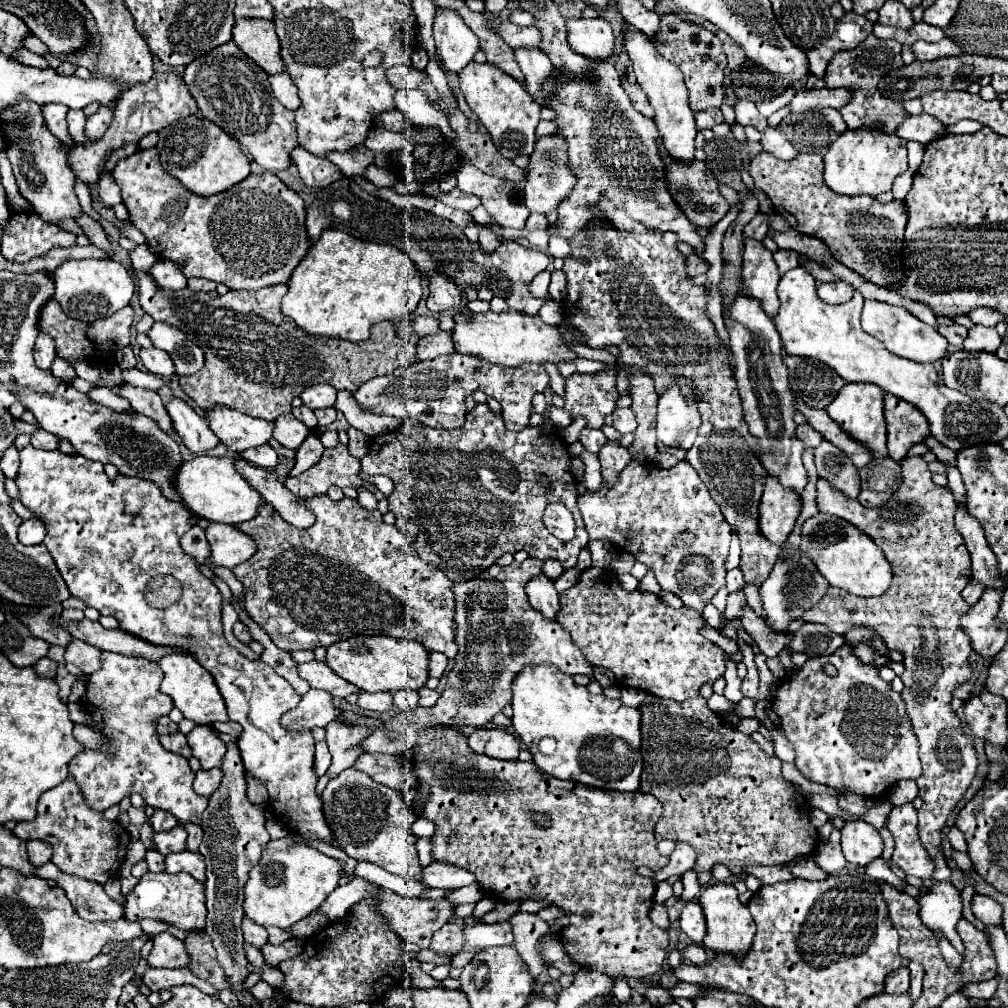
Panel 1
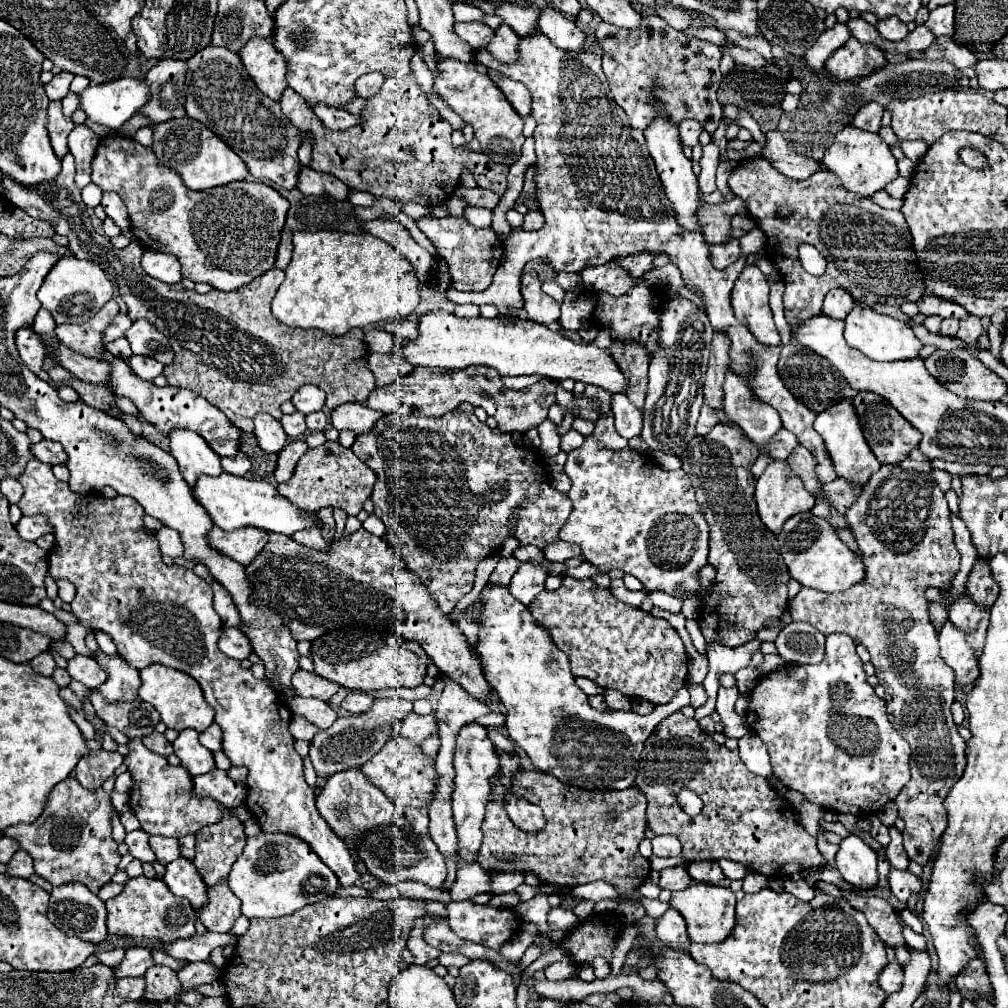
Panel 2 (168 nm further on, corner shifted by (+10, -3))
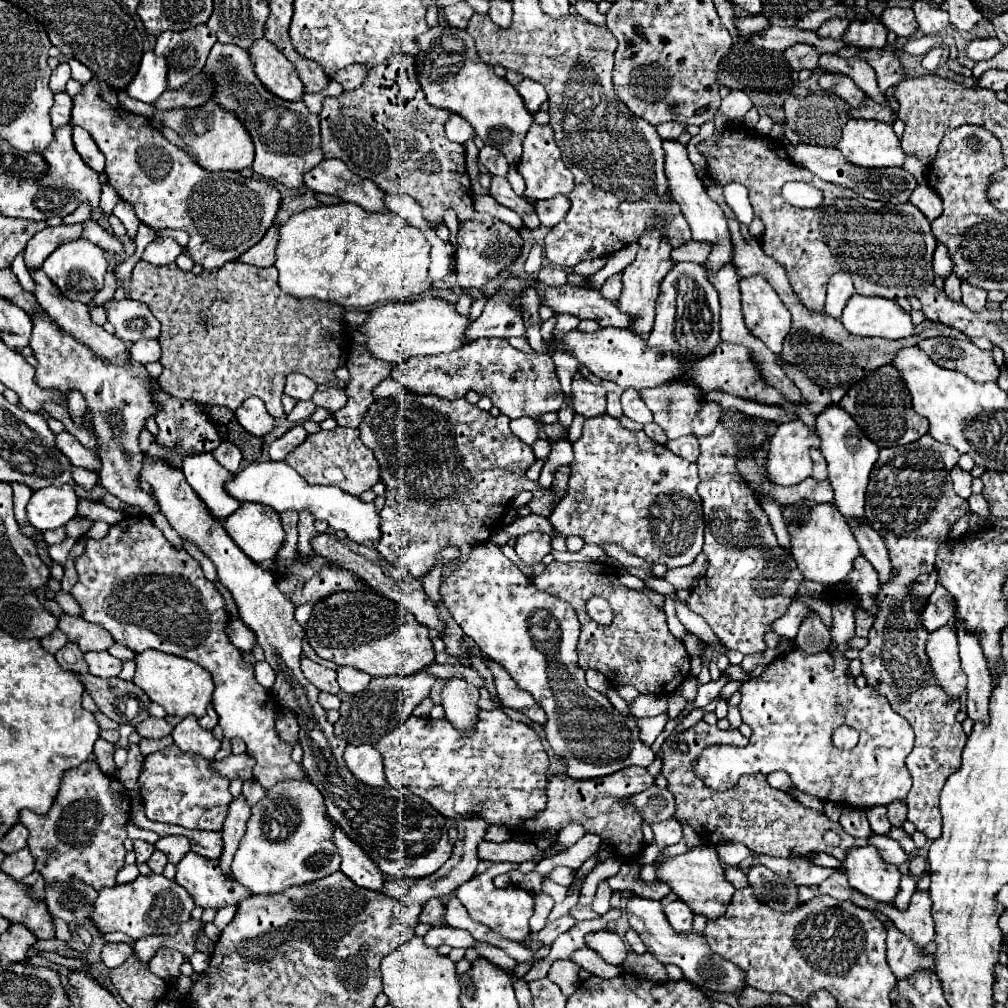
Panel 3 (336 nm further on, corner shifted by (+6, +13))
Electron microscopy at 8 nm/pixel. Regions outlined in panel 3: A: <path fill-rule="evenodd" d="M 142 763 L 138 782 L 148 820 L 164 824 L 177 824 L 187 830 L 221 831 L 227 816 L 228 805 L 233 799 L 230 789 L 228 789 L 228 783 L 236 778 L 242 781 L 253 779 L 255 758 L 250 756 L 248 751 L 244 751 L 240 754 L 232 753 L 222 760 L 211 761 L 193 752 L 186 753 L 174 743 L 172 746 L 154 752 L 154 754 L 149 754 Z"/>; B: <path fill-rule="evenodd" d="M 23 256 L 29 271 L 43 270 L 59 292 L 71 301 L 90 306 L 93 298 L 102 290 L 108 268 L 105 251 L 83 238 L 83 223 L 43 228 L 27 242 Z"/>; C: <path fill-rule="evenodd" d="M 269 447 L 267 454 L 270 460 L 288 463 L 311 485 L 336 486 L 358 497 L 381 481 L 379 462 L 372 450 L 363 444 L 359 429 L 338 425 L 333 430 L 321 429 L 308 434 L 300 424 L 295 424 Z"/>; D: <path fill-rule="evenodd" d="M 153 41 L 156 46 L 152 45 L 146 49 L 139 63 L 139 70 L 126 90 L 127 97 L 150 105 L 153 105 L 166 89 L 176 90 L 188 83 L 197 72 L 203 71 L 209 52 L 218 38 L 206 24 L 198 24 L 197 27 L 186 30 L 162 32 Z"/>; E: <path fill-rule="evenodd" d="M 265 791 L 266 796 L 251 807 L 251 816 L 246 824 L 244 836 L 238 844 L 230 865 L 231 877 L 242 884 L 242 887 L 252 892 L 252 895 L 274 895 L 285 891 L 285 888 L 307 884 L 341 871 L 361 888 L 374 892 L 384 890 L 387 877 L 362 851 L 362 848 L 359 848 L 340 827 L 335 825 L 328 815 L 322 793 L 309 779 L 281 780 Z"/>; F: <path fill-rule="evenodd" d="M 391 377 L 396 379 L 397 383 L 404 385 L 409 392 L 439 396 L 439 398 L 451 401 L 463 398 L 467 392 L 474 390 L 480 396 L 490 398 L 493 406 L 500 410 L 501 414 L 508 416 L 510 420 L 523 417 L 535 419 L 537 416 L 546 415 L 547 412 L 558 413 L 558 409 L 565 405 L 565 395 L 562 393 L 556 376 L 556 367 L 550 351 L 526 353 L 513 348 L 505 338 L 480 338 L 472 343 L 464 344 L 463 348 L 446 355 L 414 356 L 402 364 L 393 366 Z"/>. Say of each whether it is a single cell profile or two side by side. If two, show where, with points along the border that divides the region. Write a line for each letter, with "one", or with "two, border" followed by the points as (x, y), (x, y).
A: two, border (211, 761), (210, 766), (229, 780)
B: two, border (82, 237), (62, 243), (41, 264), (41, 268)
C: two, border (308, 434), (285, 456), (284, 460)
D: two, border (151, 46), (152, 50), (156, 54), (162, 55), (168, 64), (167, 88)
E: two, border (336, 826), (333, 829), (332, 839), (341, 858), (340, 870)
F: one

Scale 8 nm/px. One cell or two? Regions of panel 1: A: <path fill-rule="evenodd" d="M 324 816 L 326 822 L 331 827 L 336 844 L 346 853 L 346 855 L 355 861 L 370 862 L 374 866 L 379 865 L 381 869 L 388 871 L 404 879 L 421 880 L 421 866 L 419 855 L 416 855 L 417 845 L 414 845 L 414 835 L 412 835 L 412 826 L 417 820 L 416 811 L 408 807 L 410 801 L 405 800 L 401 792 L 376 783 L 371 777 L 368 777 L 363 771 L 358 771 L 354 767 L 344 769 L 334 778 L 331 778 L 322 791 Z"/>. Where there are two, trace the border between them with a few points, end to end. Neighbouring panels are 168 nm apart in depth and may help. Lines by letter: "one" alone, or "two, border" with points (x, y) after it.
A: one

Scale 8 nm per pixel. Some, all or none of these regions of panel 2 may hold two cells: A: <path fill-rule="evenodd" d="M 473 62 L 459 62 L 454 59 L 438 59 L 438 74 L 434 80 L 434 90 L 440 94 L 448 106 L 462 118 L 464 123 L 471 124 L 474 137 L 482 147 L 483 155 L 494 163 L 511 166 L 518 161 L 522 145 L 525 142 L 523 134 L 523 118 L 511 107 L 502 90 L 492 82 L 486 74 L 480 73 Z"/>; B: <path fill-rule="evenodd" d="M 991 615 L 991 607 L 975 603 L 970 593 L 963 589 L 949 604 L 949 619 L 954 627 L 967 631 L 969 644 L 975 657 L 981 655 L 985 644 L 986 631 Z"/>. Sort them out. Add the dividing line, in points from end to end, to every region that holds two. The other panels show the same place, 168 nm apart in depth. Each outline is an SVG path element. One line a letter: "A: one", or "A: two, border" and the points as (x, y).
A: one
B: one

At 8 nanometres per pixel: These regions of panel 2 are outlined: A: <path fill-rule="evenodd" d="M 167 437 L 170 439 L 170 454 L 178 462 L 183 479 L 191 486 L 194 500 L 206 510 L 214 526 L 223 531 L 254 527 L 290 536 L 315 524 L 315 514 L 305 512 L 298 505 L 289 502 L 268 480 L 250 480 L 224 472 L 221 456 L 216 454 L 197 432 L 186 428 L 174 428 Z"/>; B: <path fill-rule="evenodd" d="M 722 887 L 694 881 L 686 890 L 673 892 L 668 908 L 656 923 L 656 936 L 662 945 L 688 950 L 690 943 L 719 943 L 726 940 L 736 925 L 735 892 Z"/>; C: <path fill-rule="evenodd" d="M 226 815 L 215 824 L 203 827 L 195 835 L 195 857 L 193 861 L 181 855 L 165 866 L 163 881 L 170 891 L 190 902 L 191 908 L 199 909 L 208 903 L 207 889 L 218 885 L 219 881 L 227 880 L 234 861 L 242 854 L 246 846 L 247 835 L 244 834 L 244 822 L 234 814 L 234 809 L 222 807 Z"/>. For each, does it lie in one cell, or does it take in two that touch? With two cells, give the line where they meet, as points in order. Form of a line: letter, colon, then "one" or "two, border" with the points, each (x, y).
A: two, border (222, 472), (217, 475), (200, 474), (193, 482), (192, 487)
B: two, border (671, 908), (673, 907), (685, 921), (687, 935), (691, 942)
C: two, border (193, 861), (193, 865), (207, 888)

